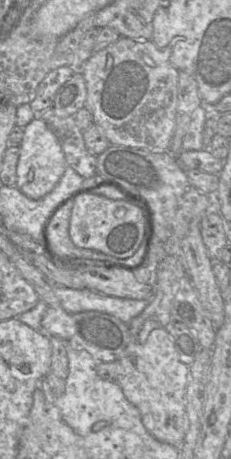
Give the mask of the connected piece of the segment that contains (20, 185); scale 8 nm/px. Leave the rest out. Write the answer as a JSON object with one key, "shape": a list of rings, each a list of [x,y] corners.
{"shape":[[[35,116],[23,128],[23,138],[19,144],[19,149],[16,187],[32,200],[41,199],[53,190],[67,166],[58,138],[39,116]]]}

